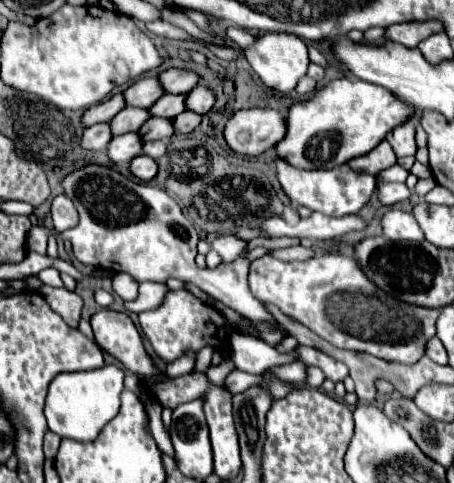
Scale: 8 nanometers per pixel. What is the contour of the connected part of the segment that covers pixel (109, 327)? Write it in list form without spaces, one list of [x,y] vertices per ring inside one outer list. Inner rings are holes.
[[[102,309],[90,319],[96,343],[112,353],[118,361],[124,363],[126,369],[140,373],[144,379],[156,375],[156,367],[152,359],[146,355],[142,337],[126,313],[118,313],[112,309]]]

